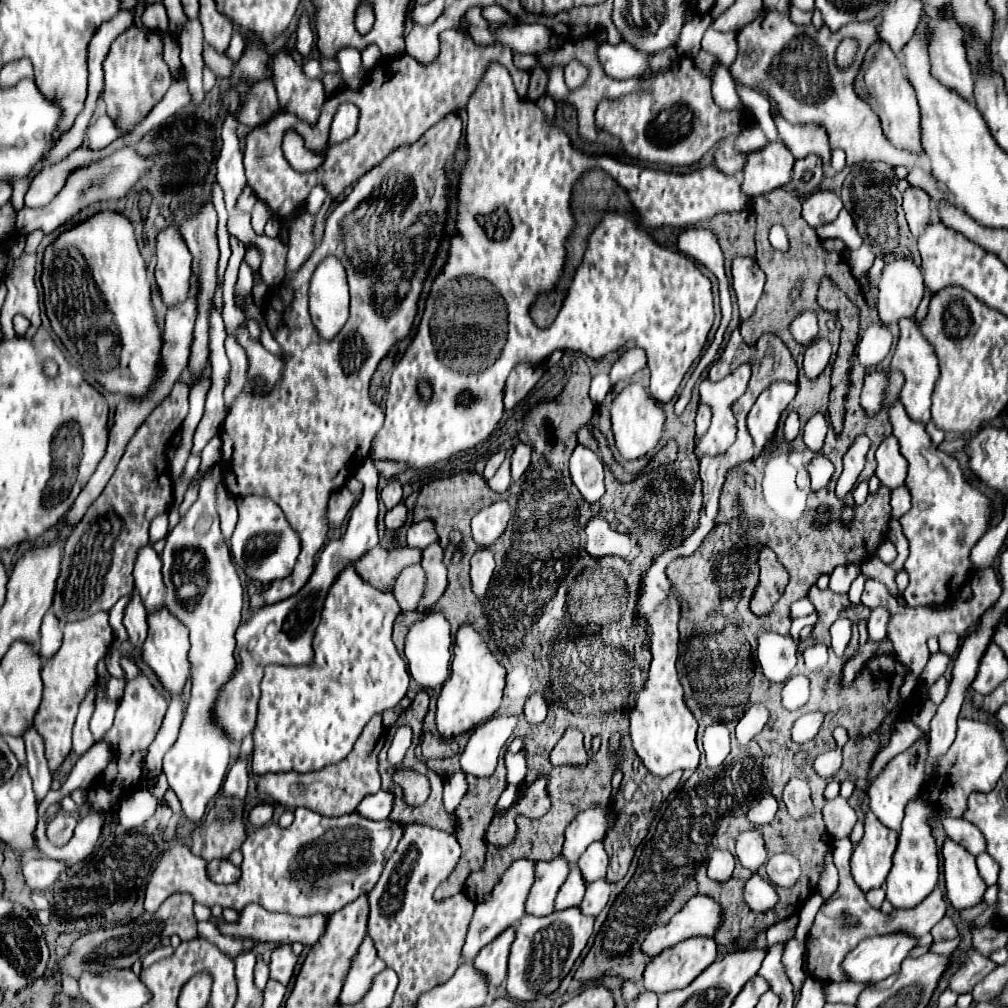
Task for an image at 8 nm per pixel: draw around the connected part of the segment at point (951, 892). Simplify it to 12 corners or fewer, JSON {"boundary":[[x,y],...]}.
{"boundary":[[944,840],[950,904],[962,912],[984,900],[986,882],[962,846]]}

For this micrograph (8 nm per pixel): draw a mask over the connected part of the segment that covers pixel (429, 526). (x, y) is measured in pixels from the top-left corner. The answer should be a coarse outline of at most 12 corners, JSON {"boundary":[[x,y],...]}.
{"boundary":[[432,520],[412,522],[406,530],[410,548],[426,550],[438,542]]}

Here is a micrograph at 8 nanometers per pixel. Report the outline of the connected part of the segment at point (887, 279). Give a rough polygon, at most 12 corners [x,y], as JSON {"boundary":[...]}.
{"boundary":[[912,258],[884,266],[882,324],[914,318],[924,278]]}

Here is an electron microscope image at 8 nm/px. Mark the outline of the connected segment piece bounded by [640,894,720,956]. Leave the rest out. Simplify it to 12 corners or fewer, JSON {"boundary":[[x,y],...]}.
{"boundary":[[692,896],[666,926],[652,928],[640,950],[660,954],[690,936],[714,936],[720,906]]}

